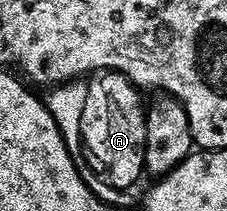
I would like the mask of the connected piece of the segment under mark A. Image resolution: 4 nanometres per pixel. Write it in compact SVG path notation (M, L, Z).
M103 72L93 79L88 83L85 108L82 109L84 148L99 165L100 179L127 190L144 173L146 103L142 101L139 88L120 72Z

